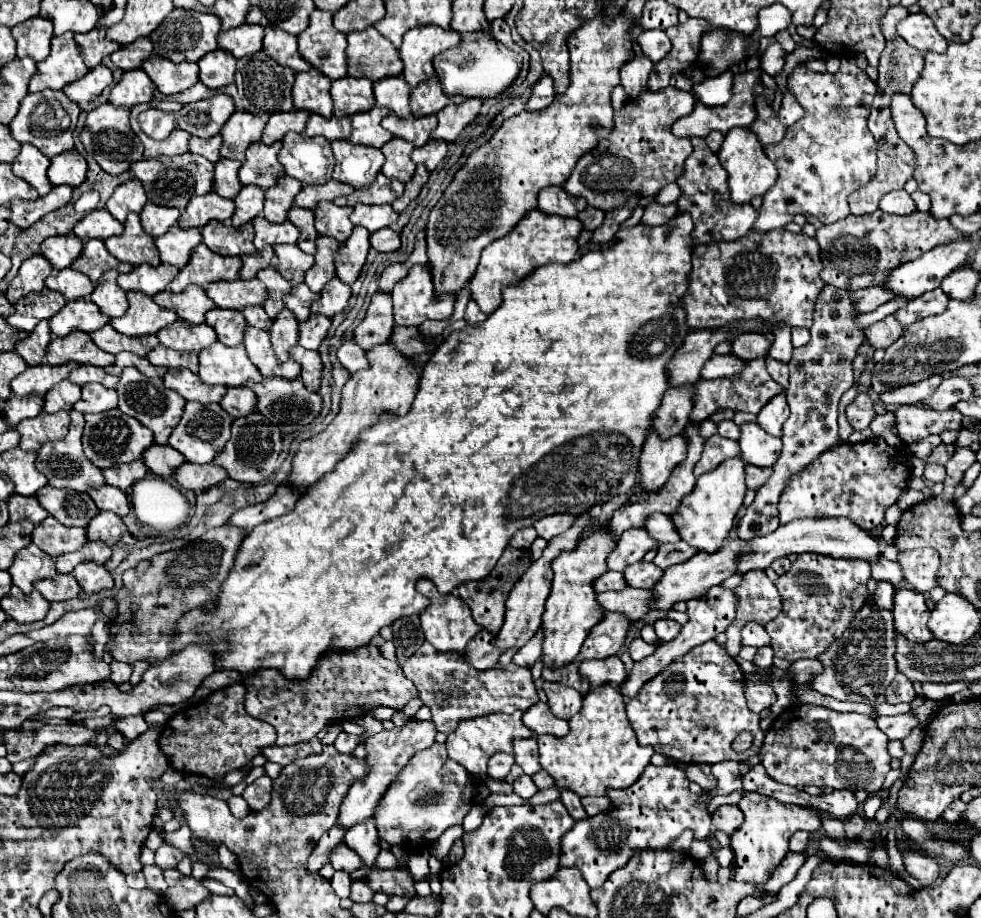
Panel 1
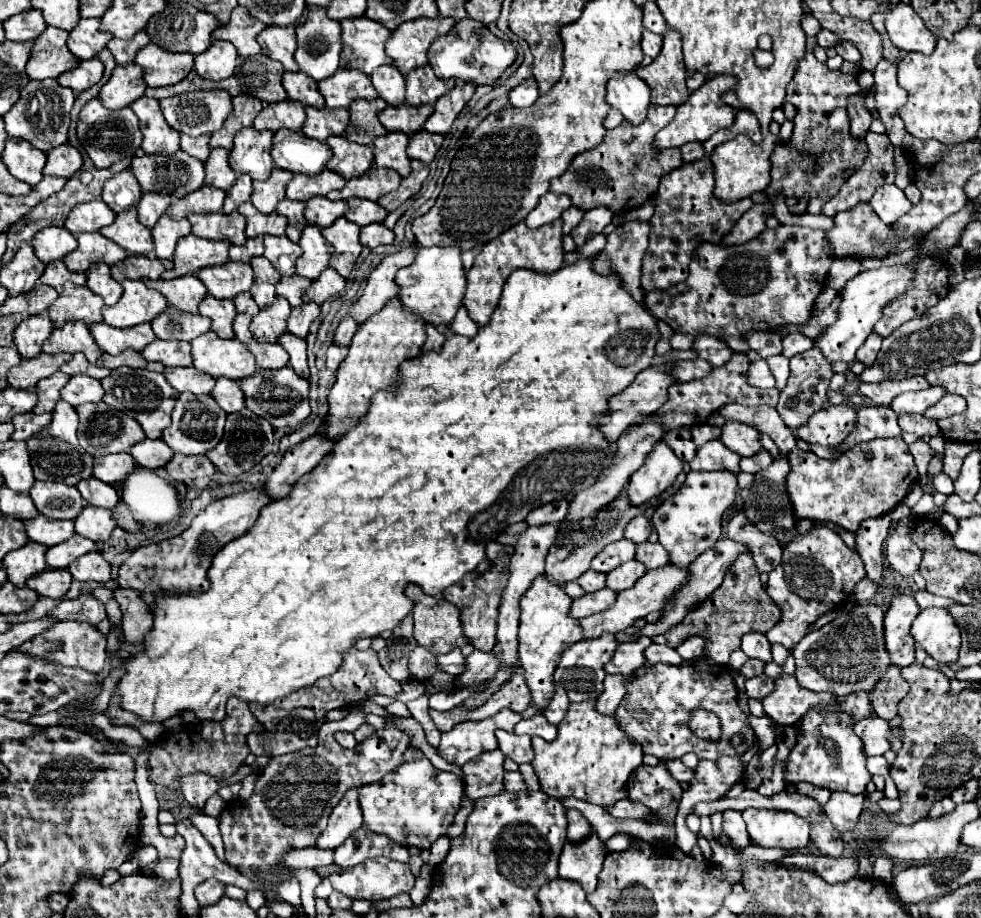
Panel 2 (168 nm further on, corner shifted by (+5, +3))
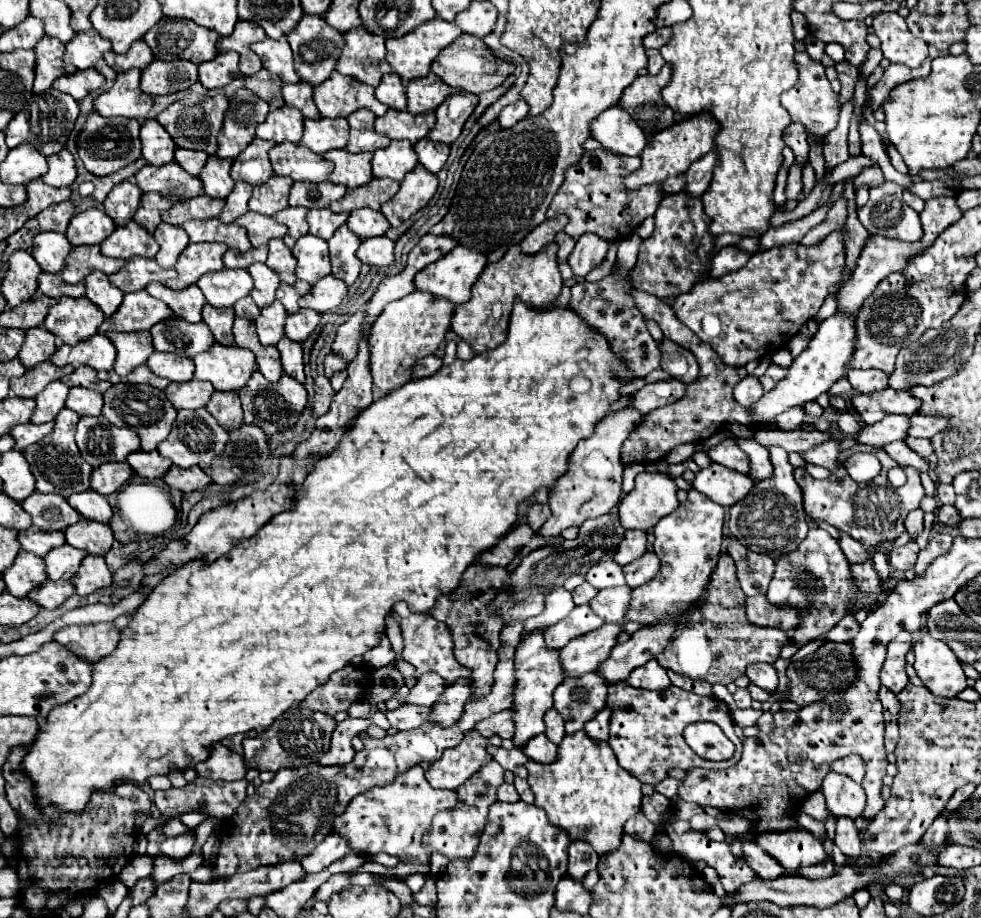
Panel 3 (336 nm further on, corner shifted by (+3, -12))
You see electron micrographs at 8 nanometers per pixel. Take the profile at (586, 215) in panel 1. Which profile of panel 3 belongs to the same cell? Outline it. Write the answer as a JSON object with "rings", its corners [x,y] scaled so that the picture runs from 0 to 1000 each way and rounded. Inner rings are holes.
{"rings":[[[570,253],[570,255],[566,257],[566,264],[570,266],[570,275],[568,275],[568,283],[570,283],[570,285],[576,285],[576,283],[578,283],[578,279],[582,277],[584,268],[586,268],[586,261],[584,261],[582,257],[576,257],[576,253]]]}

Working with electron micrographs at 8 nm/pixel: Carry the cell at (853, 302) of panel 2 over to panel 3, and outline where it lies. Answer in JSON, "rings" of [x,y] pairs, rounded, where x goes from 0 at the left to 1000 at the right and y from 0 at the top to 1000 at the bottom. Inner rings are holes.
{"rings":[[[851,340],[849,344],[845,344],[843,349],[839,349],[835,353],[833,364],[825,373],[823,381],[819,381],[808,392],[802,410],[798,414],[794,414],[792,420],[788,425],[784,425],[770,442],[766,442],[766,447],[770,449],[770,460],[776,460],[776,458],[784,460],[794,449],[798,449],[810,440],[821,440],[825,436],[831,436],[835,429],[843,427],[849,416],[863,410],[863,403],[865,403],[863,399],[865,399],[865,392],[870,390],[870,370],[874,368],[872,349],[874,349],[874,342],[861,344],[861,340]]]}

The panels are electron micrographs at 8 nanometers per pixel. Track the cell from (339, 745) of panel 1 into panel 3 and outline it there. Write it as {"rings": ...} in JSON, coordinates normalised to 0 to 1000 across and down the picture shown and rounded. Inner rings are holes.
{"rings":[[[386,773],[373,783],[352,782],[350,786],[344,789],[344,793],[339,797],[339,804],[337,804],[337,815],[335,815],[335,819],[331,819],[331,824],[327,824],[325,832],[339,834],[339,832],[358,830],[360,824],[362,824],[362,817],[360,817],[358,809],[360,802],[374,795],[377,790],[384,790],[392,796],[396,796],[399,792],[391,777]]]}

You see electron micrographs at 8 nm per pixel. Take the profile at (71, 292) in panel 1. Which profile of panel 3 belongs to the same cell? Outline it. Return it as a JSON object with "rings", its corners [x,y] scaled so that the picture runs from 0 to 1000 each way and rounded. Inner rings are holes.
{"rings":[[[42,298],[40,301],[40,316],[52,325],[62,325],[62,322],[83,325],[83,322],[87,322],[85,309],[76,309],[76,312],[68,309],[68,307],[64,307],[64,303],[60,298]]]}

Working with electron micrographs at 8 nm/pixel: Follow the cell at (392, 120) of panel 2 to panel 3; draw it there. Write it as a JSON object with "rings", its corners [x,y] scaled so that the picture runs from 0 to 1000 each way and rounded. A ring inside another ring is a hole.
{"rings":[[[397,120],[392,126],[382,131],[382,142],[386,146],[392,146],[399,153],[417,153],[419,157],[425,157],[425,153],[435,150],[441,137],[443,137],[441,122],[421,126],[417,122]]]}

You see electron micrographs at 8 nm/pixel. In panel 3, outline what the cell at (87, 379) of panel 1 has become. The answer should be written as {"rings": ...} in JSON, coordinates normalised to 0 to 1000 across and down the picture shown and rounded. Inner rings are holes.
{"rings":[[[81,399],[74,407],[70,410],[64,410],[64,416],[74,423],[74,420],[85,420],[85,423],[91,423],[91,425],[101,425],[101,414],[99,414],[99,405],[91,399]]]}

